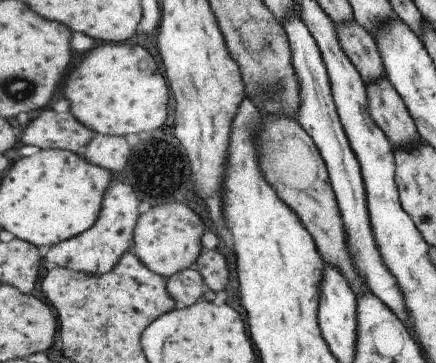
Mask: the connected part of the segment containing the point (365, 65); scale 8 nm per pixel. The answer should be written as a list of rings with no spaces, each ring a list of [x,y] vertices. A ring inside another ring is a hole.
[[[354,20],[334,27],[345,56],[355,64],[355,70],[365,84],[386,78],[380,54],[369,33]]]

